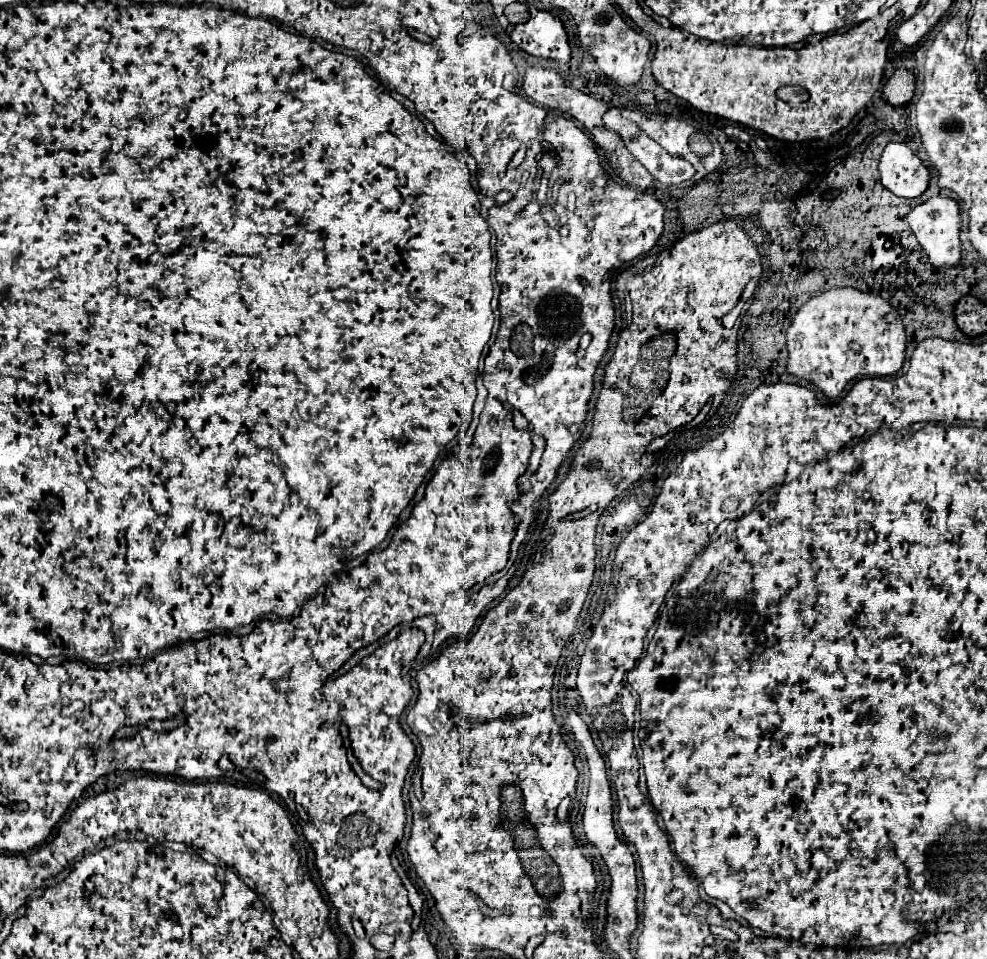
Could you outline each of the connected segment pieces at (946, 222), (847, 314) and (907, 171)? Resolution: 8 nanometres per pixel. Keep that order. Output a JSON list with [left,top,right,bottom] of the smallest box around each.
[[908,196,960,268],[788,288,906,400],[878,142,928,198]]

